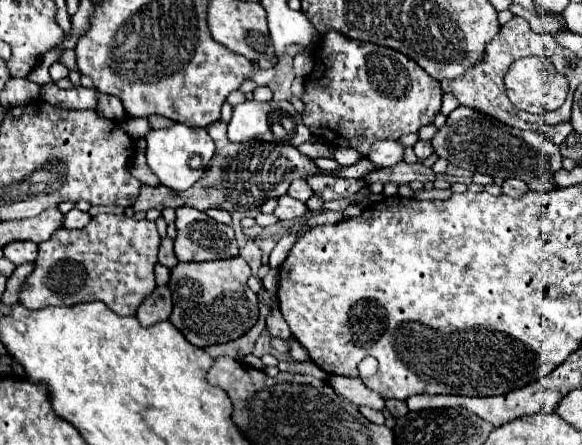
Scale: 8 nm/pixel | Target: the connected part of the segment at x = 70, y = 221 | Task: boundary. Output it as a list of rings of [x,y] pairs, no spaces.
[[[73,208],[71,212],[65,214],[63,226],[65,226],[65,228],[85,228],[85,226],[89,224],[89,220],[91,220],[91,216],[89,216],[87,212],[81,212],[81,210]]]

